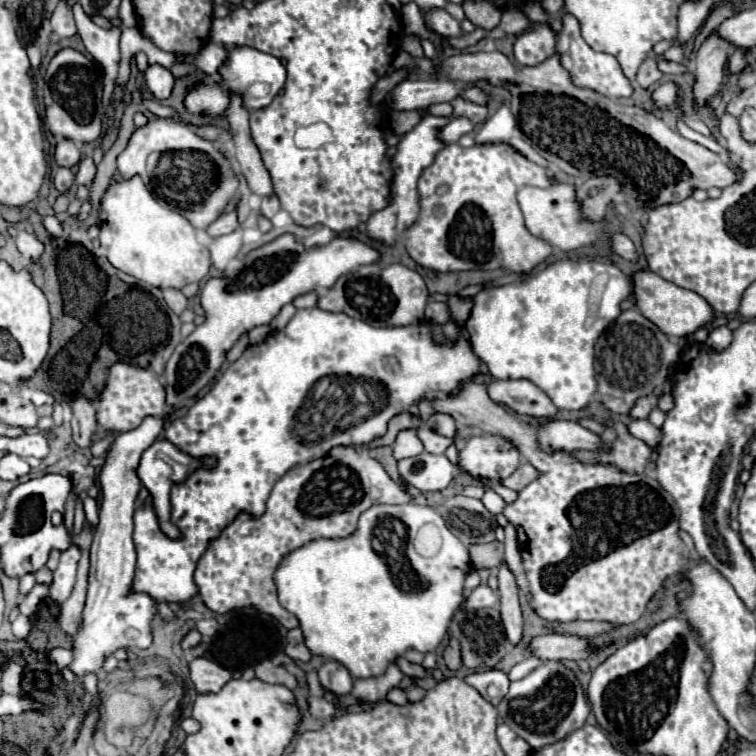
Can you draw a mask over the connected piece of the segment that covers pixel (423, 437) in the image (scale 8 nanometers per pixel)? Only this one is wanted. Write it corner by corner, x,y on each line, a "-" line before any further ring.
420,427
420,429
418,429
418,439
422,441
422,445
424,445
424,449
426,449
428,453
436,453
436,455
444,453
444,451
452,445
452,439
442,437
442,435
430,431
428,427

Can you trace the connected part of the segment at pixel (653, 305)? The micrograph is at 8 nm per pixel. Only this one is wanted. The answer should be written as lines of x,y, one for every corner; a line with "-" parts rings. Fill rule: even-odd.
640,269
632,275
634,281
634,299
636,299
636,307
640,309
642,315
646,315
646,319
650,319
654,325
658,325
658,329
662,333
666,333
668,337
684,337
684,335
692,335
696,329
700,329
704,323
712,321
712,307
694,291
690,289
682,289
666,279
662,279
660,275
648,271
648,269

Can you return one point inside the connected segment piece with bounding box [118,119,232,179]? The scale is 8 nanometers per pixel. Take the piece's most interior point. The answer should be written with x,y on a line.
160,135

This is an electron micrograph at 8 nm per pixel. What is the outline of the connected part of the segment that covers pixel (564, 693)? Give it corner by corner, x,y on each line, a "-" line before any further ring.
544,661
528,677
510,683
510,691
498,705
498,715
516,735
538,751
580,729
590,715
590,705
584,697
580,681
570,669
566,669
560,661

